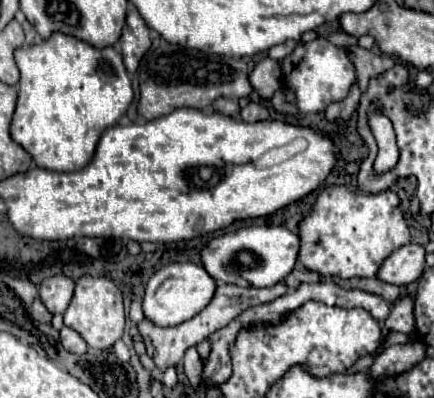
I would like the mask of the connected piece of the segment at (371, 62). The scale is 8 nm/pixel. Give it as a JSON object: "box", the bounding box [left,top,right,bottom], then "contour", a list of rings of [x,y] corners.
{"box":[348,46,396,92],"contour":[[[360,46],[348,48],[348,56],[356,66],[356,74],[358,74],[358,86],[360,92],[368,90],[368,82],[370,78],[384,74],[388,68],[392,68],[396,62],[394,58],[386,56],[386,54],[372,54],[370,50],[364,50]]]}

